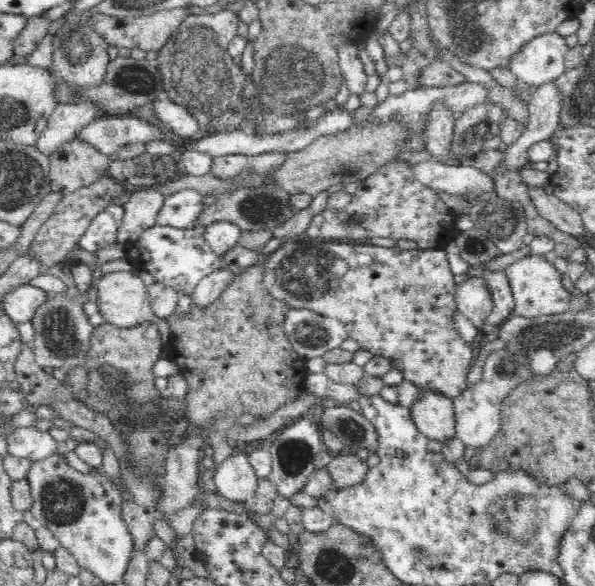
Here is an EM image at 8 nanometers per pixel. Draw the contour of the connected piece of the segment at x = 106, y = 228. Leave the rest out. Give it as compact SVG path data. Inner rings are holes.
M111 204L102 212L99 212L86 229L84 236L80 238L80 246L91 253L106 248L116 243L117 234L125 213L124 206Z

